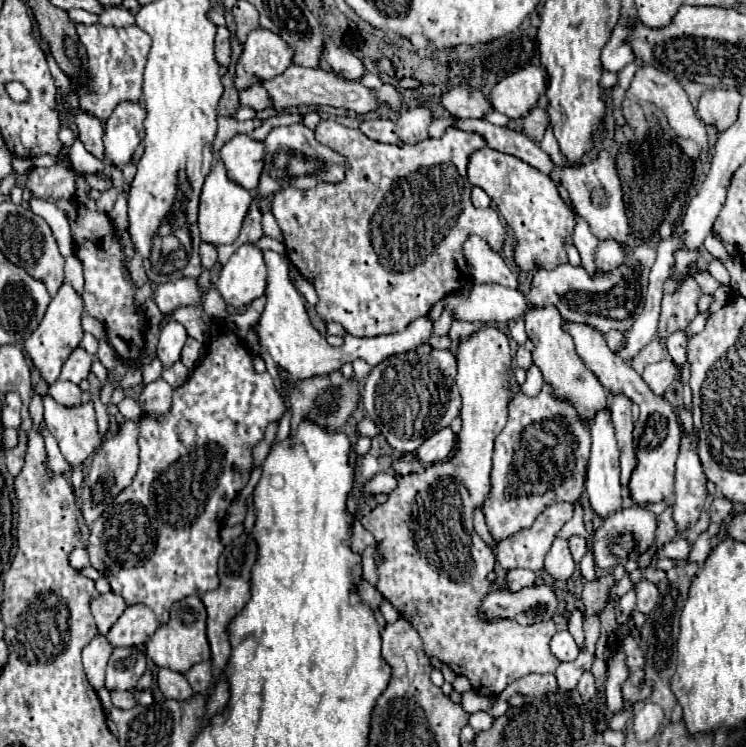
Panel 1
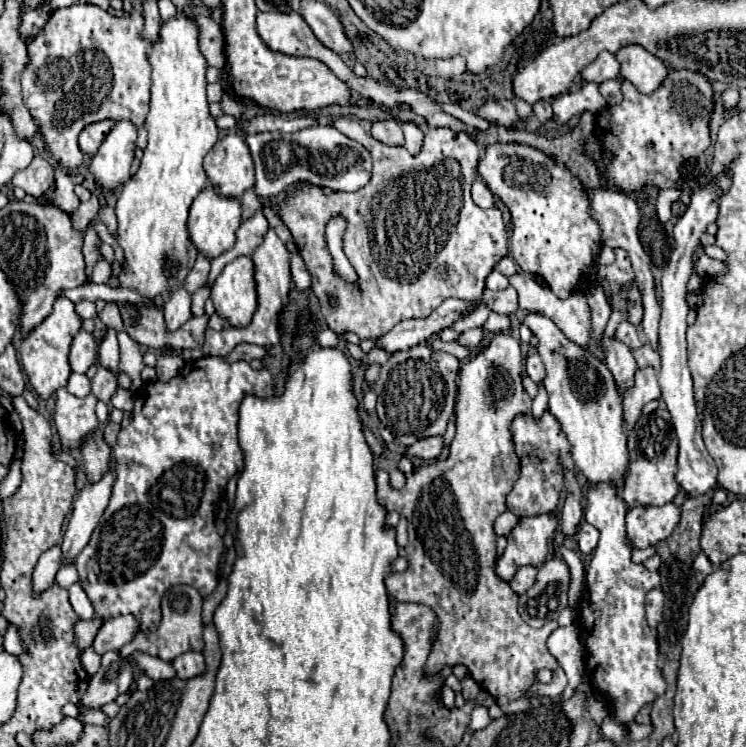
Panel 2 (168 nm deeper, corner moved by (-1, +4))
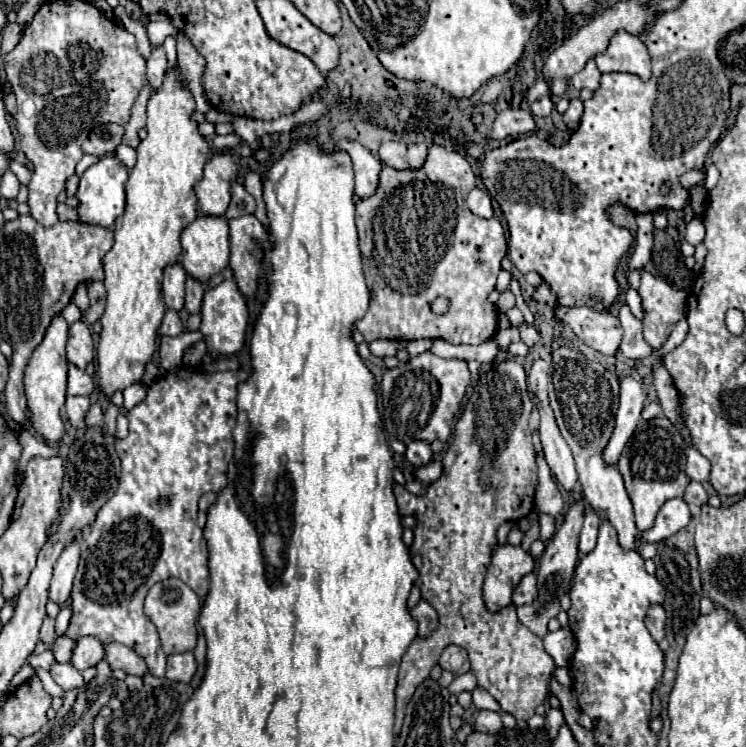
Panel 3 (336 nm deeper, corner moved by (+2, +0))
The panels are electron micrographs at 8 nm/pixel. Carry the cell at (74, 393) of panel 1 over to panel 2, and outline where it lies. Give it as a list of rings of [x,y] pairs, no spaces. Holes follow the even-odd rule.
[[[71,374],[65,388],[67,388],[69,394],[73,394],[77,398],[83,398],[91,392],[91,380],[85,374]]]

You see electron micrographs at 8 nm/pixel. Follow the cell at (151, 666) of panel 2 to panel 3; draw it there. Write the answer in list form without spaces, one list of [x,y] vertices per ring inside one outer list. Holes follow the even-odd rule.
[[[110,642],[104,646],[106,654],[104,660],[110,664],[112,670],[122,670],[126,674],[134,674],[134,676],[144,676],[148,674],[148,668],[144,664],[144,660],[140,656],[136,656],[130,648],[126,648],[124,644],[118,642]]]

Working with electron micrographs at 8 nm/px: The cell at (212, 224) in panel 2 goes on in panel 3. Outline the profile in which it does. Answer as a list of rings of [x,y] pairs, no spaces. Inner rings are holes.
[[[198,216],[192,224],[188,224],[182,232],[182,254],[180,262],[194,280],[208,284],[208,280],[222,272],[228,266],[228,256],[230,256],[230,238],[228,238],[228,222],[226,218],[214,218],[214,216]]]

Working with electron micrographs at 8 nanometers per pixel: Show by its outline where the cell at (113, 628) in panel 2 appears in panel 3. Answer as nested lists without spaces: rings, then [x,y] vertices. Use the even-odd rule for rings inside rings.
[[[80,638],[72,650],[72,660],[70,664],[82,672],[90,666],[96,666],[104,658],[104,644],[98,638]]]

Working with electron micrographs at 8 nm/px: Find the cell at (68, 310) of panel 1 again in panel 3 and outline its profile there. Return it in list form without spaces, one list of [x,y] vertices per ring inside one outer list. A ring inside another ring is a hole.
[[[58,314],[52,320],[50,328],[46,330],[42,344],[34,350],[28,362],[28,368],[26,368],[26,376],[24,376],[26,400],[28,400],[28,410],[30,410],[30,426],[46,444],[54,444],[64,436],[64,424],[60,418],[60,410],[66,402],[66,366],[68,366],[66,340],[68,340],[68,324]]]

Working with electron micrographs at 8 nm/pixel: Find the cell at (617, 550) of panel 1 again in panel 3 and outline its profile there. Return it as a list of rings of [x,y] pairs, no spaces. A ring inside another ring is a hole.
[[[672,498],[658,512],[658,518],[656,518],[654,528],[648,530],[648,532],[642,532],[642,540],[644,542],[660,542],[660,540],[666,540],[668,536],[672,536],[678,530],[686,528],[688,522],[690,522],[688,504],[684,502],[684,498]]]

